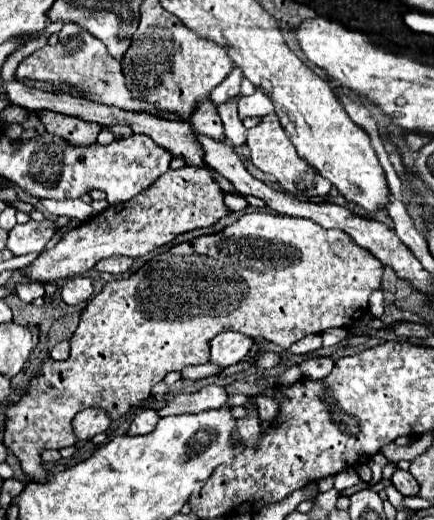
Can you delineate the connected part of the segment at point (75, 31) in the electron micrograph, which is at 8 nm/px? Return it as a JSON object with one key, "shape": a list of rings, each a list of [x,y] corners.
{"shape":[[[65,23],[65,27],[59,33],[59,41],[55,47],[45,45],[43,49],[35,51],[33,55],[29,55],[27,59],[23,59],[17,67],[17,77],[23,79],[31,79],[31,81],[45,81],[55,85],[67,83],[71,87],[75,87],[77,91],[83,93],[85,99],[89,101],[97,101],[97,103],[105,103],[105,105],[115,105],[121,109],[129,109],[129,111],[145,111],[151,115],[161,117],[161,111],[157,111],[157,107],[153,107],[151,103],[147,103],[141,97],[133,97],[125,77],[123,77],[123,67],[121,63],[109,55],[107,47],[93,37],[89,31],[85,31],[83,27],[75,25],[75,23]]]}

